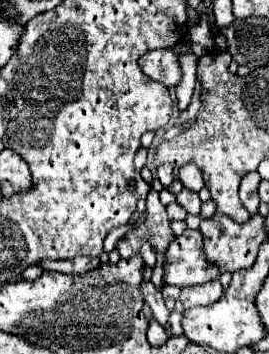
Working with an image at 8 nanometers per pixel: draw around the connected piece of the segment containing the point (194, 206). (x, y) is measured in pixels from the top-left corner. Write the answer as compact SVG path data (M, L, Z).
M183 189L179 195L177 195L177 203L191 215L199 215L199 207L201 207L201 199L195 191L191 189Z

